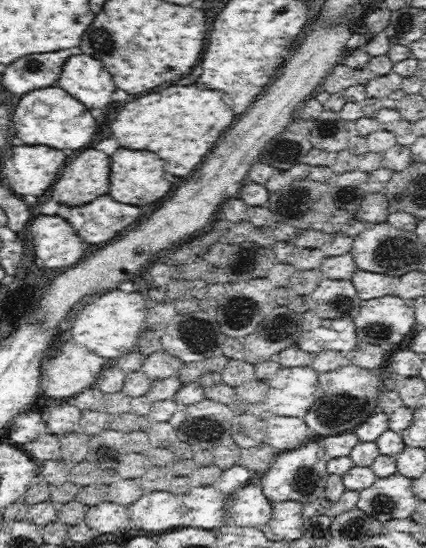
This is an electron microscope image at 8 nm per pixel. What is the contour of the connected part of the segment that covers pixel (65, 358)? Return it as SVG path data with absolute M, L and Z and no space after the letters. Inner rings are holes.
M65 342L58 352L59 354L51 358L48 364L43 367L39 380L42 395L54 399L69 398L95 386L106 362L103 357L90 352L85 346L75 344L75 342Z

